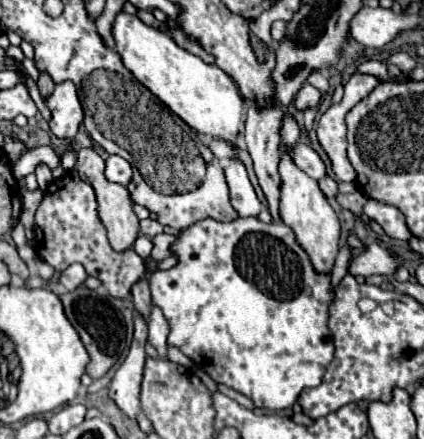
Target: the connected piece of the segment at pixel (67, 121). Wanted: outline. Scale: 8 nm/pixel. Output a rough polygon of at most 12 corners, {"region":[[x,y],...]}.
{"region":[[71,81],[55,85],[45,103],[51,133],[73,139],[83,109]]}

